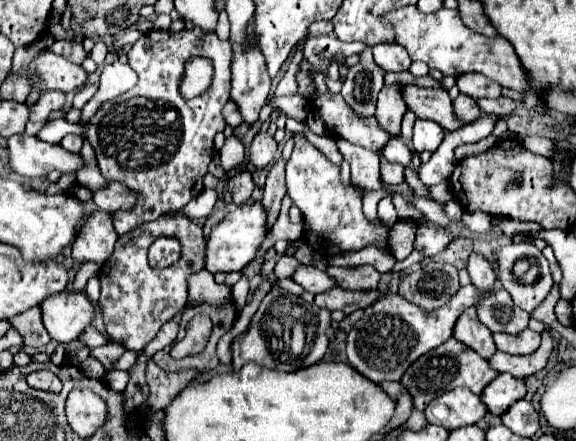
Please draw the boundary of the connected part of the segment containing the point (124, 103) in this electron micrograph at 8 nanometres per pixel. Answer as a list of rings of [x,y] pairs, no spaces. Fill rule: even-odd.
[[[199,27],[181,33],[151,29],[129,51],[129,65],[139,75],[131,91],[103,103],[87,123],[55,119],[37,137],[47,143],[61,143],[69,133],[89,139],[101,175],[127,185],[127,189],[139,195],[133,209],[113,213],[117,235],[129,233],[135,225],[157,219],[165,211],[179,211],[201,195],[203,177],[213,159],[213,139],[225,129],[221,109],[227,103],[227,91],[231,87],[231,61],[231,41],[221,41],[215,33],[205,33]],[[191,57],[209,59],[213,63],[213,79],[205,93],[195,99],[183,99],[179,85],[185,75],[185,63]]]

